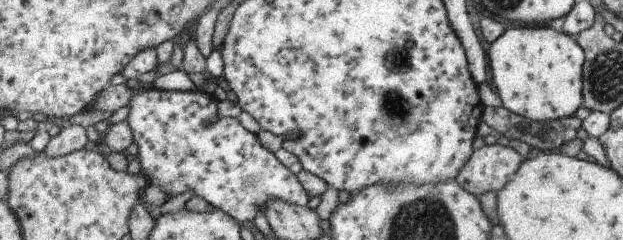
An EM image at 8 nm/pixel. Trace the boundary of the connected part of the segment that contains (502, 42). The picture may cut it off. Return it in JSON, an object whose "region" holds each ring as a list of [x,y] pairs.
{"region":[[[521,24],[509,27],[487,47],[487,61],[491,71],[493,92],[501,100],[502,107],[510,113],[523,116],[530,121],[550,121],[573,116],[581,106],[583,49],[565,33],[557,33],[545,25]]]}

